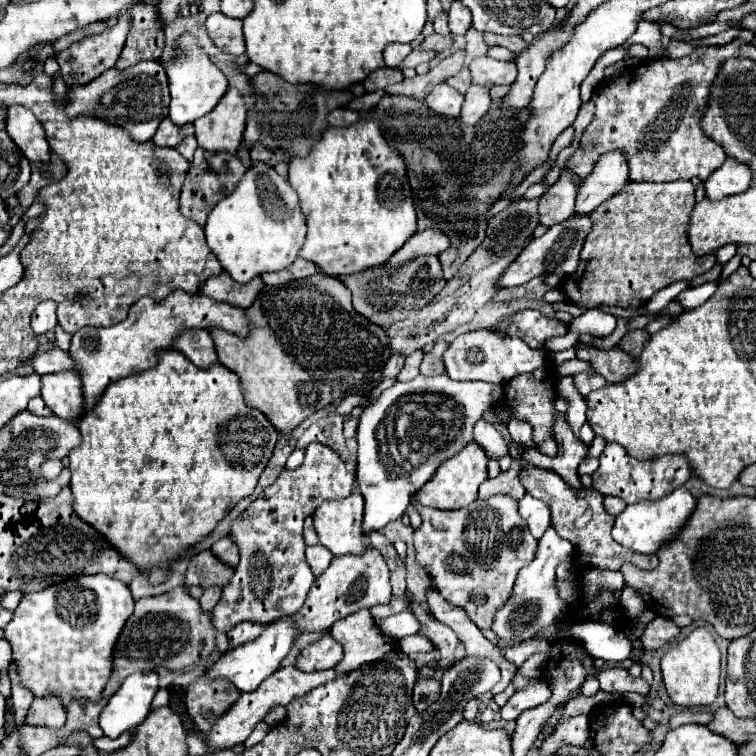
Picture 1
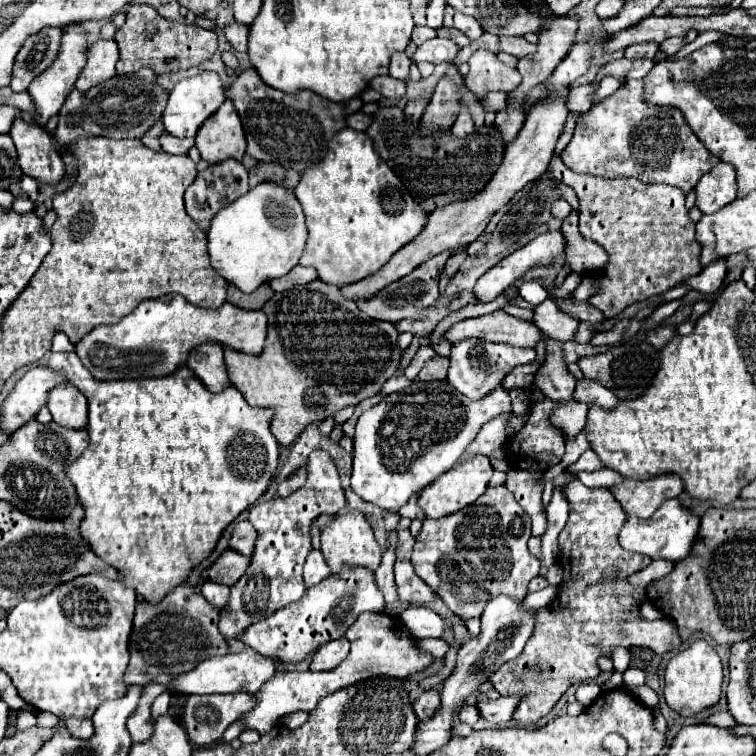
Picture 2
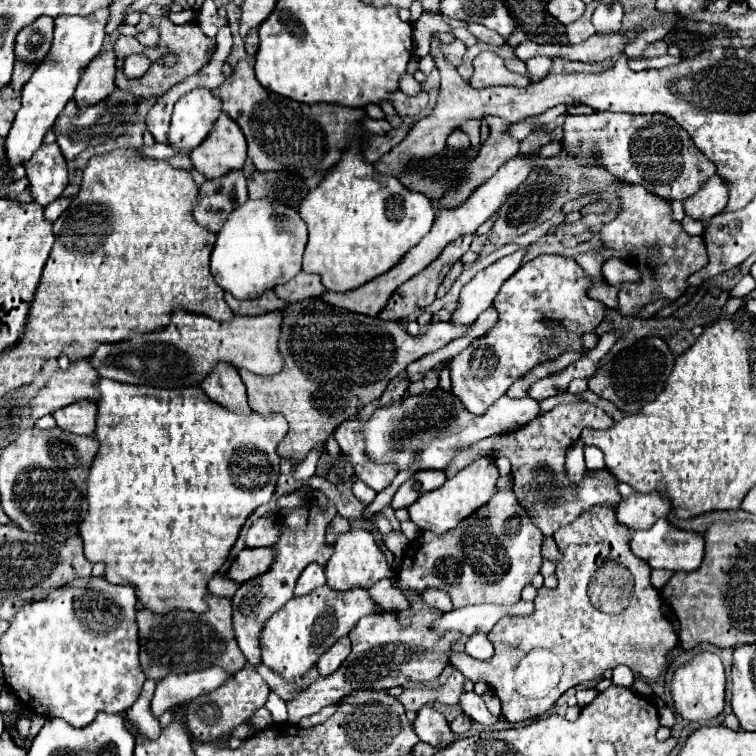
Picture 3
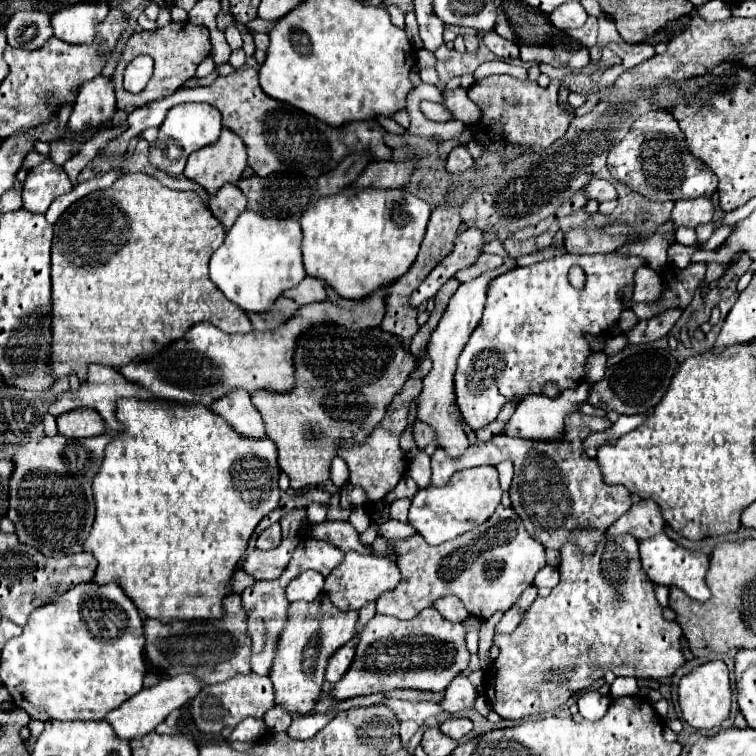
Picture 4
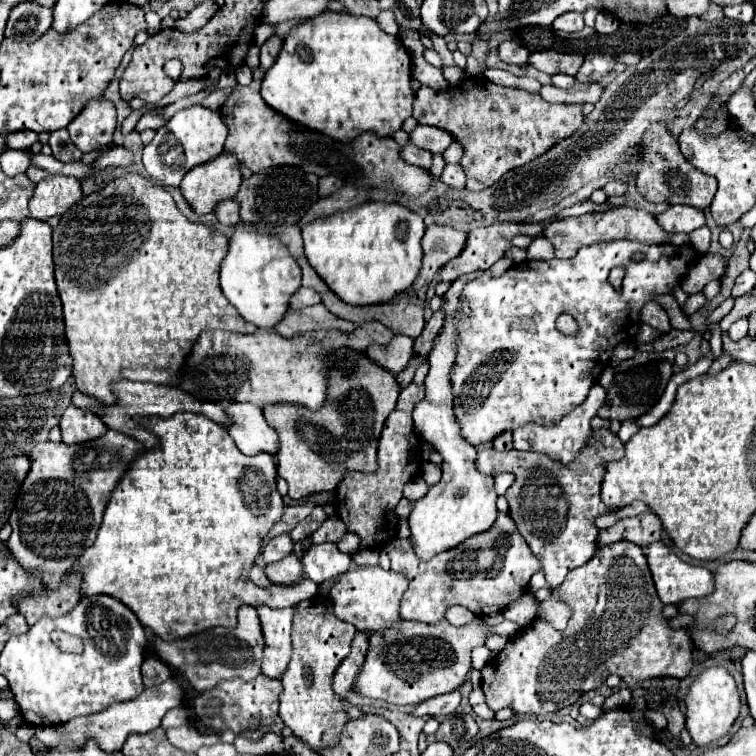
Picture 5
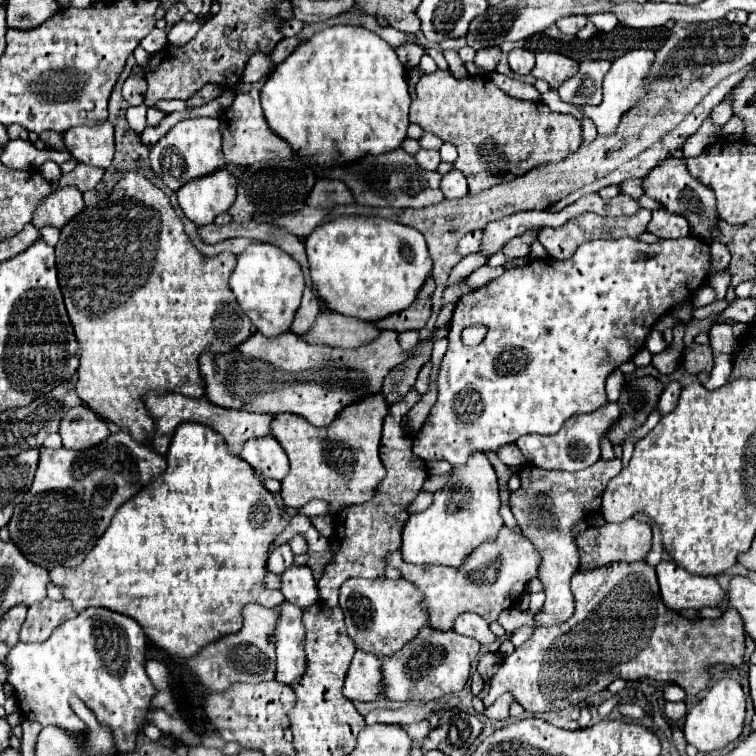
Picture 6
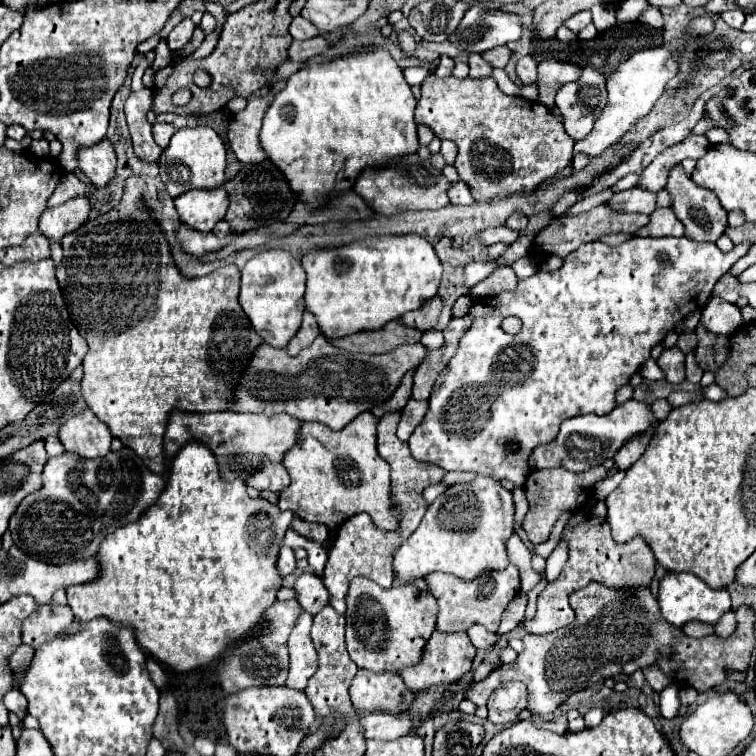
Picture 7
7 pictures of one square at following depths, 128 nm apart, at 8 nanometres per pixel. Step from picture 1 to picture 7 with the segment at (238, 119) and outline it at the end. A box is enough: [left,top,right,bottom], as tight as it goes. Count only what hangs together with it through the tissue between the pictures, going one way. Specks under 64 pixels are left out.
[174,188,228,232]

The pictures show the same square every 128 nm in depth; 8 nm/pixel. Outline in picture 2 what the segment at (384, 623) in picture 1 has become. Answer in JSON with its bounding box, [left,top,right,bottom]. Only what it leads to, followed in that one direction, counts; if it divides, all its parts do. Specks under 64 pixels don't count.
[400,606,448,638]

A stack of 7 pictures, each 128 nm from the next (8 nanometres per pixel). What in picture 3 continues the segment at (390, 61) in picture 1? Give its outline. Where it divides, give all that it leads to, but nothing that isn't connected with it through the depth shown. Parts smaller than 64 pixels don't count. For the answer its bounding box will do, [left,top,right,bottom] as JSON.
[400,74,422,96]

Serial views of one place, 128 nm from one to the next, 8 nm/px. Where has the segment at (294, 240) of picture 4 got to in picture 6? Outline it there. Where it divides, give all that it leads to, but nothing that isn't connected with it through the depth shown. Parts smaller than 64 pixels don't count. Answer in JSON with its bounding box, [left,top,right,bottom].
[230,244,304,338]

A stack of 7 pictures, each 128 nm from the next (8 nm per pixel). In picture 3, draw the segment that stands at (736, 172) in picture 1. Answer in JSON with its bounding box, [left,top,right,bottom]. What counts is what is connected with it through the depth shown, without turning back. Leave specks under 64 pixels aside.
[684,174,728,222]

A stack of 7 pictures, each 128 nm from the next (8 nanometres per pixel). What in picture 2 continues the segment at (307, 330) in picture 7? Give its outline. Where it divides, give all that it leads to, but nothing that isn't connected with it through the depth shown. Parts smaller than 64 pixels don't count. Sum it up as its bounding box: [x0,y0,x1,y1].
[268,266,318,292]

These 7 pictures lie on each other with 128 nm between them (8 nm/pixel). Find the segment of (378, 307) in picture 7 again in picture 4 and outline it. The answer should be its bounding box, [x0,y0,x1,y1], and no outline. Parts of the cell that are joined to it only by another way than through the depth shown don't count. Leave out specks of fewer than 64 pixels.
[300,188,430,300]

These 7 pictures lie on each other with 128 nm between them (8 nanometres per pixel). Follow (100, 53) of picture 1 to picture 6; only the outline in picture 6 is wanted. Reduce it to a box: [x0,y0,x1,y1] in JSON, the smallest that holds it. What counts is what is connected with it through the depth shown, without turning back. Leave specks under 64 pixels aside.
[62,120,114,170]

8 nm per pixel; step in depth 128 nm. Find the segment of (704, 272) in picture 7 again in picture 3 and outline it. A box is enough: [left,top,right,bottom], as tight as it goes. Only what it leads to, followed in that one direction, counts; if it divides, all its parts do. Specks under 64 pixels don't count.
[450,254,608,416]

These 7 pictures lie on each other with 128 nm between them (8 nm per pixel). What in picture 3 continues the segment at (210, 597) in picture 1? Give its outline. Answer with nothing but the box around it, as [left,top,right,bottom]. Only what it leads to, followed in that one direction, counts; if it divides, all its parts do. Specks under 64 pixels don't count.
[208,574,240,598]

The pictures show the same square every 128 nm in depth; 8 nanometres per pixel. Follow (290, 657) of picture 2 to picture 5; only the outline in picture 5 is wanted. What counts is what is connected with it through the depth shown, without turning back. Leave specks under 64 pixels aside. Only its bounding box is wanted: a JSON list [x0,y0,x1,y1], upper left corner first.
[280,596,356,752]

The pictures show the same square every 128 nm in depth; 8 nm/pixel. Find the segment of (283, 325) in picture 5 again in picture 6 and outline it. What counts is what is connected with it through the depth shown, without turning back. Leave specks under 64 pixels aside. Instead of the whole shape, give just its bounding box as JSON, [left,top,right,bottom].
[302,310,380,348]

